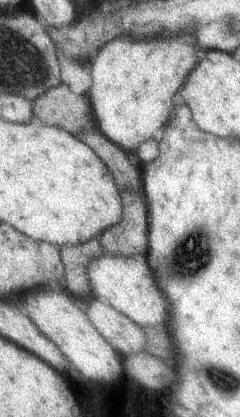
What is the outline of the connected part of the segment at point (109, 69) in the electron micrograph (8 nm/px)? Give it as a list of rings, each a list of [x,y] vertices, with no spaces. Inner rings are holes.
[[[193,27],[175,37],[147,41],[123,37],[103,45],[89,61],[93,85],[85,95],[105,139],[125,149],[125,153],[137,151],[139,143],[153,139],[171,117],[175,91],[185,83],[187,73],[191,73],[197,65],[195,53]]]

